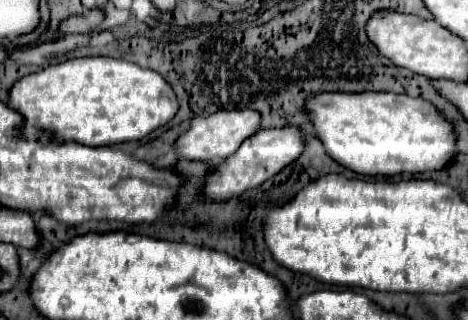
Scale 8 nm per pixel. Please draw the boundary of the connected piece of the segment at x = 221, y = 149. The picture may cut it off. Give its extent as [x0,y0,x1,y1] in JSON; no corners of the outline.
[175,110,259,162]

